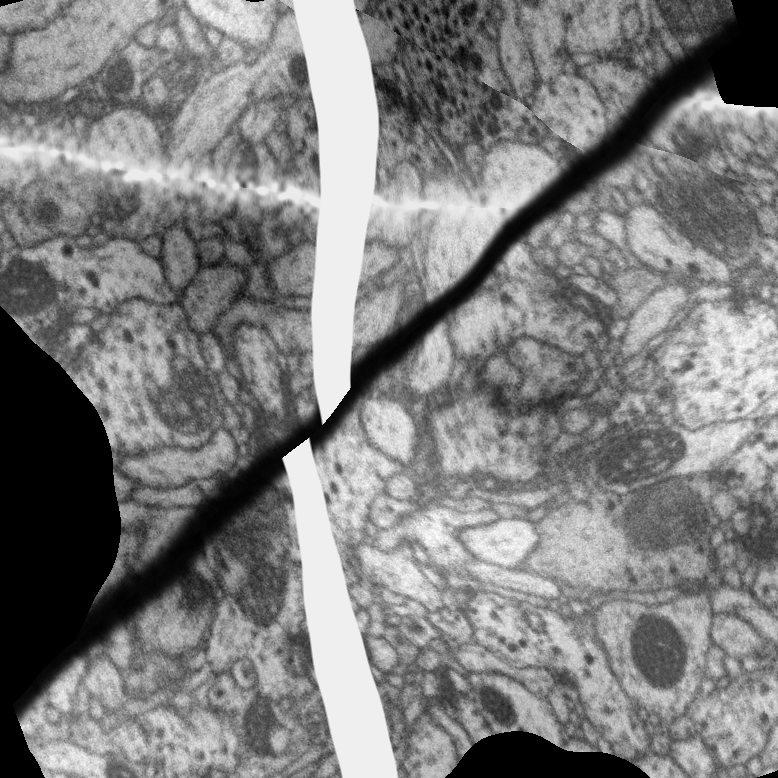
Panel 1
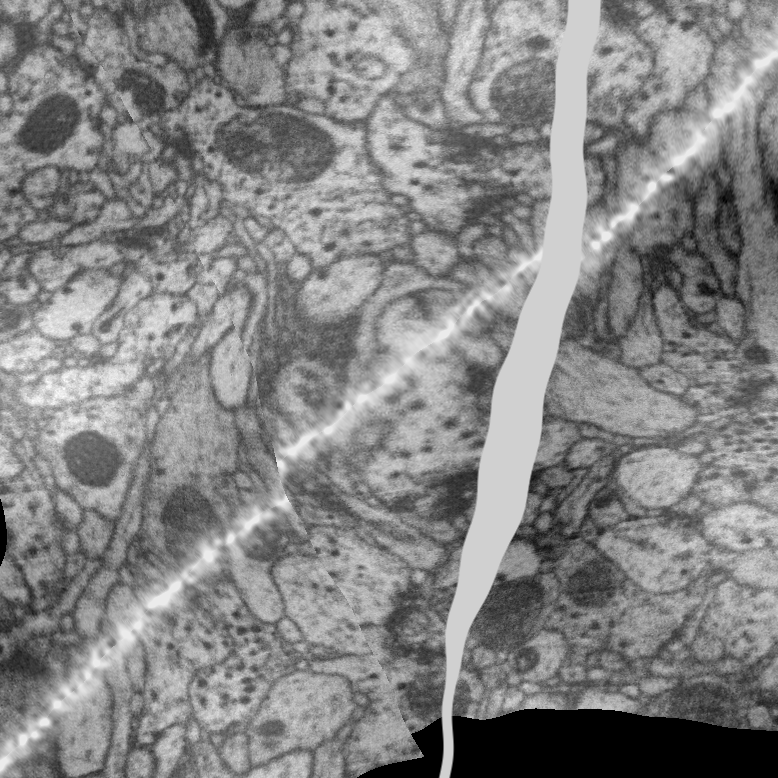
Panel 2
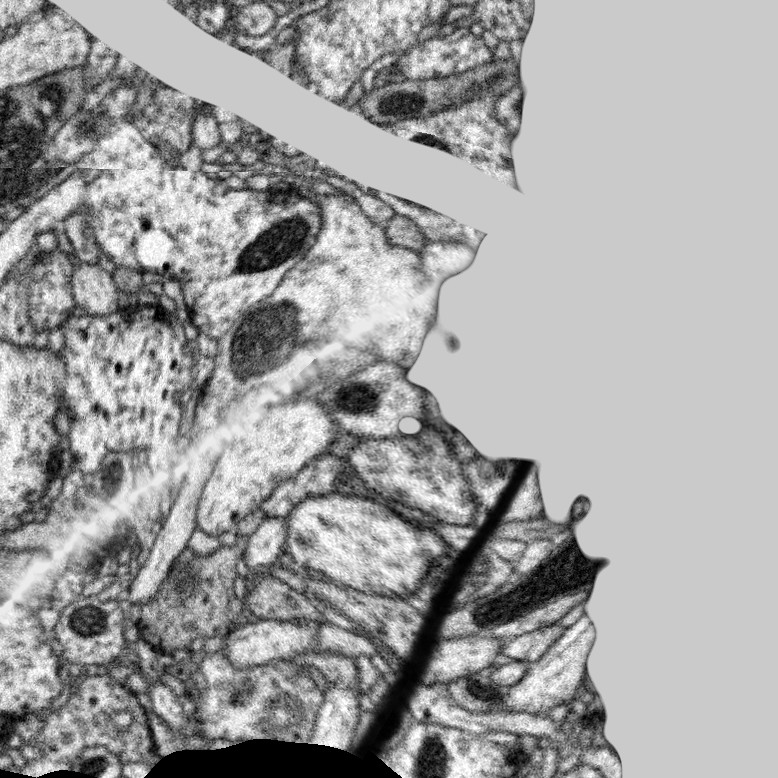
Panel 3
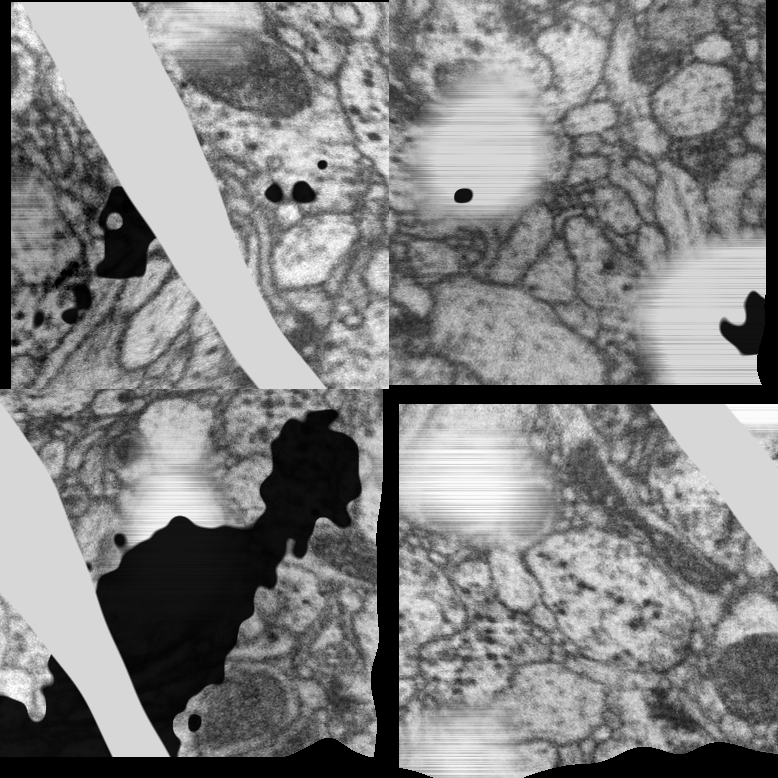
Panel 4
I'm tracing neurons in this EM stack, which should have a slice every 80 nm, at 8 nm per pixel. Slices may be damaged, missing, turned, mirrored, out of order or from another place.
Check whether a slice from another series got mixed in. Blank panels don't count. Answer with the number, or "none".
3

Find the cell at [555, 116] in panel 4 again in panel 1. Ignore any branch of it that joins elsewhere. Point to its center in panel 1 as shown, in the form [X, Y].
[35, 287]

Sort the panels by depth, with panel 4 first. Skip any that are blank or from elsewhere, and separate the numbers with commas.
4, 2, 1

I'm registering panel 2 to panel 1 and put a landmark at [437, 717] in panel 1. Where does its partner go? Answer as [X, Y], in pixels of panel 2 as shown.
[112, 222]

